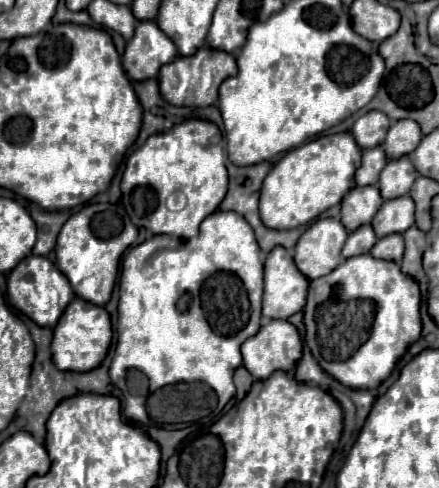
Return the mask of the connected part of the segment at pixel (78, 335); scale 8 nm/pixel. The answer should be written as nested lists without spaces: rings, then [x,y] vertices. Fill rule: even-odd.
[[[74,298],[53,328],[52,358],[58,370],[88,372],[100,366],[100,362],[108,352],[110,342],[112,342],[112,324],[108,312],[82,298]]]

